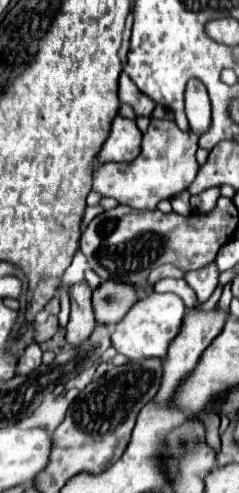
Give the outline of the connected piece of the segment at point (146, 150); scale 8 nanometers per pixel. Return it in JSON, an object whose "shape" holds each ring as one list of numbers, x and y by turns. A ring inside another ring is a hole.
{"shape":[[151,119,151,125,143,137,141,155,131,163,99,165,93,173,93,191,103,197,113,197,121,205,129,205,133,209,155,209,159,201,171,199,193,183,199,169,195,159,197,139,197,133,185,133,173,121]]}

